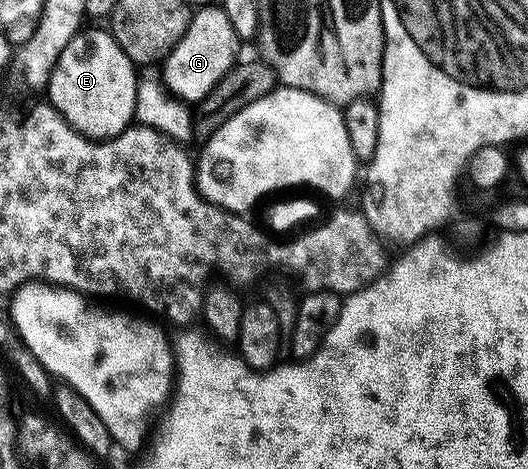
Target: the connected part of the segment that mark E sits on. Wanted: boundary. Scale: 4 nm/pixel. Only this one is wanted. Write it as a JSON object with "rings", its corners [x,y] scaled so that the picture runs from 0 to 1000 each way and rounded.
{"rings":[[[197,58],[148,68],[104,132],[89,181],[91,220],[146,281],[170,299],[206,299],[254,262],[261,147]]]}

